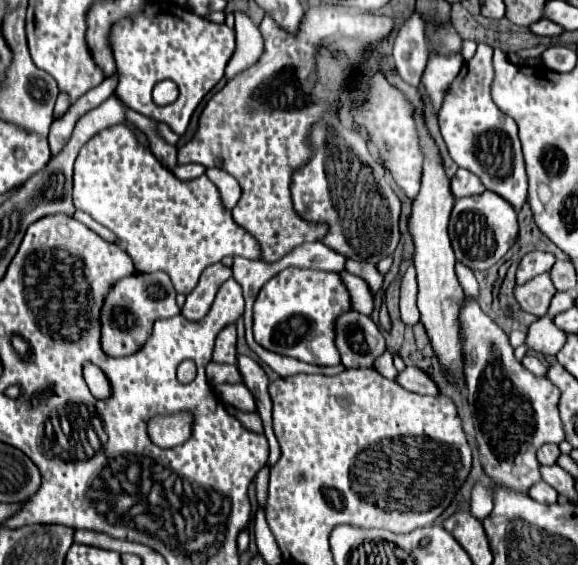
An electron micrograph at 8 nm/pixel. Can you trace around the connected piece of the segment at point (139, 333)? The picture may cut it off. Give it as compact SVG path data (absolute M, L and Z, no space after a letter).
M133 273L131 277L125 277L111 285L107 301L103 301L101 349L113 357L133 355L149 339L153 321L169 319L175 315L179 315L179 307L175 303L175 289L167 273Z

